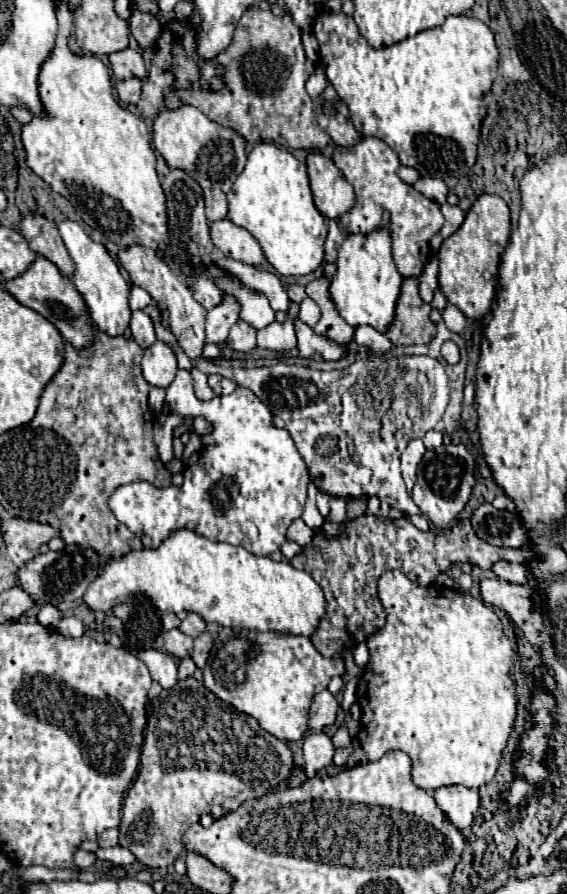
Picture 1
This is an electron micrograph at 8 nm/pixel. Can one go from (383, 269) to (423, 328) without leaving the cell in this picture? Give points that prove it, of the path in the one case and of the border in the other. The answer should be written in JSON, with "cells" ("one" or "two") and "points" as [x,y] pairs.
{"cells":"two","points":[[386,333],[387,330],[389,330],[389,328],[391,327],[393,320],[395,319],[396,303],[399,299],[401,286],[404,279]]}

